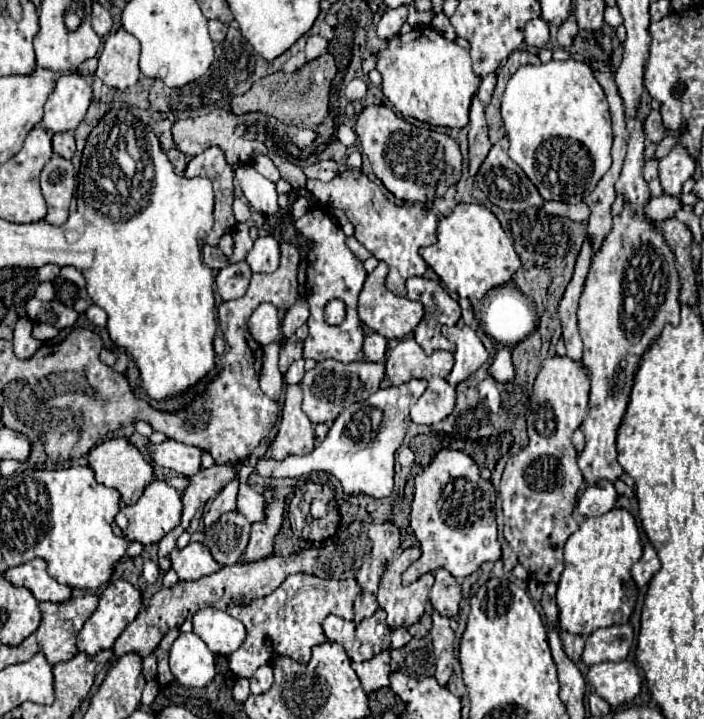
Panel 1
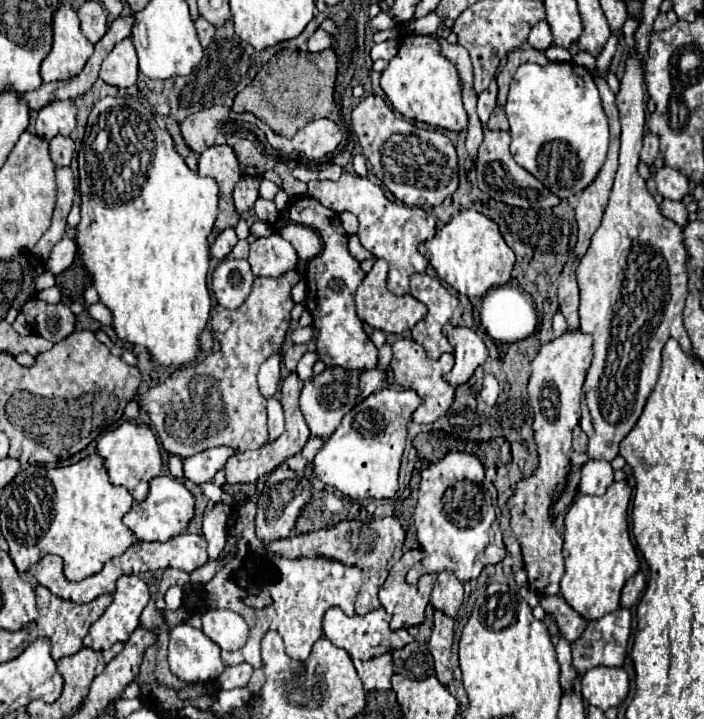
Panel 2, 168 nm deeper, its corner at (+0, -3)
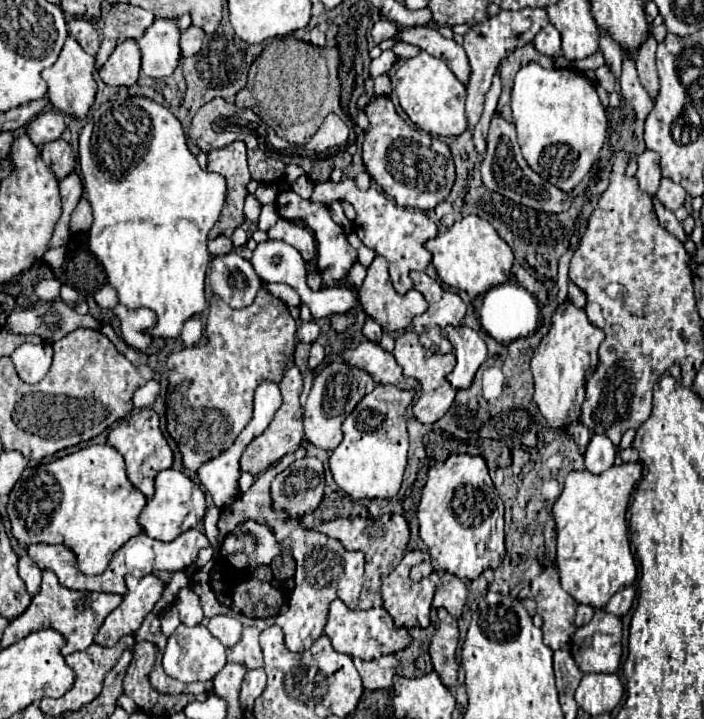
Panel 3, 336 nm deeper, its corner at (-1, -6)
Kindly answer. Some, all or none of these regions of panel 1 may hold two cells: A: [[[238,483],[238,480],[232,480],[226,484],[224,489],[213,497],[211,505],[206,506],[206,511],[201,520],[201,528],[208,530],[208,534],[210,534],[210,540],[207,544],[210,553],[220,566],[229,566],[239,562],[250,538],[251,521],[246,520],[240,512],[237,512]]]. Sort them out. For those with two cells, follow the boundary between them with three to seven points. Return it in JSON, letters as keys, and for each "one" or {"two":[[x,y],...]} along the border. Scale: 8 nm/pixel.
{"A":{"two":[[236,510],[233,509],[224,513],[208,530]]}}

